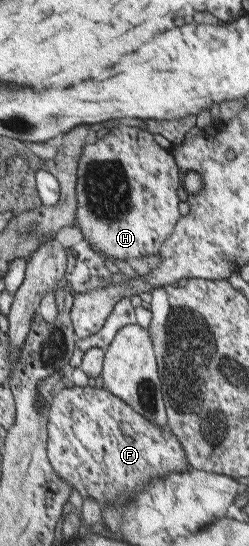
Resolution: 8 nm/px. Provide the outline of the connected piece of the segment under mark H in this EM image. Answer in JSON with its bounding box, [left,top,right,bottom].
[77,124,181,259]

